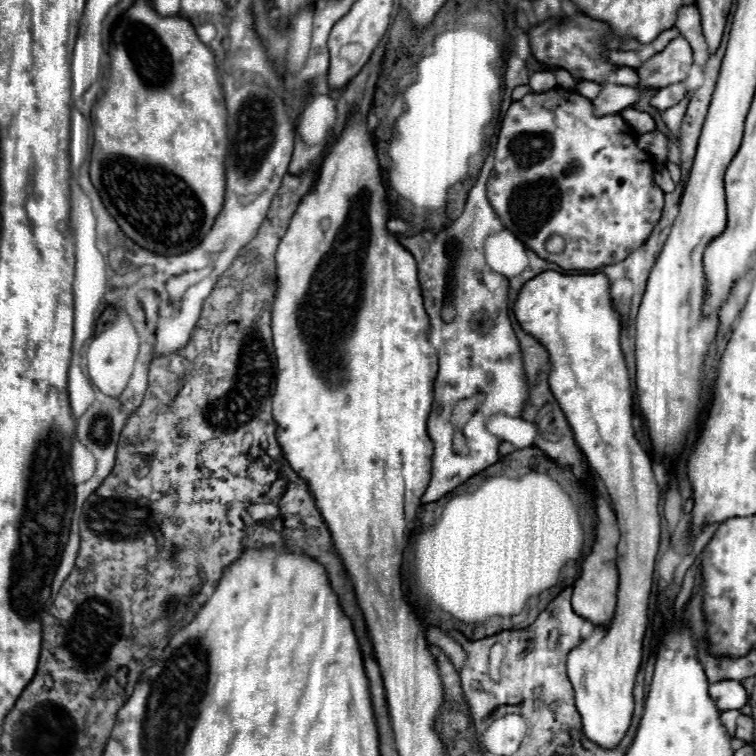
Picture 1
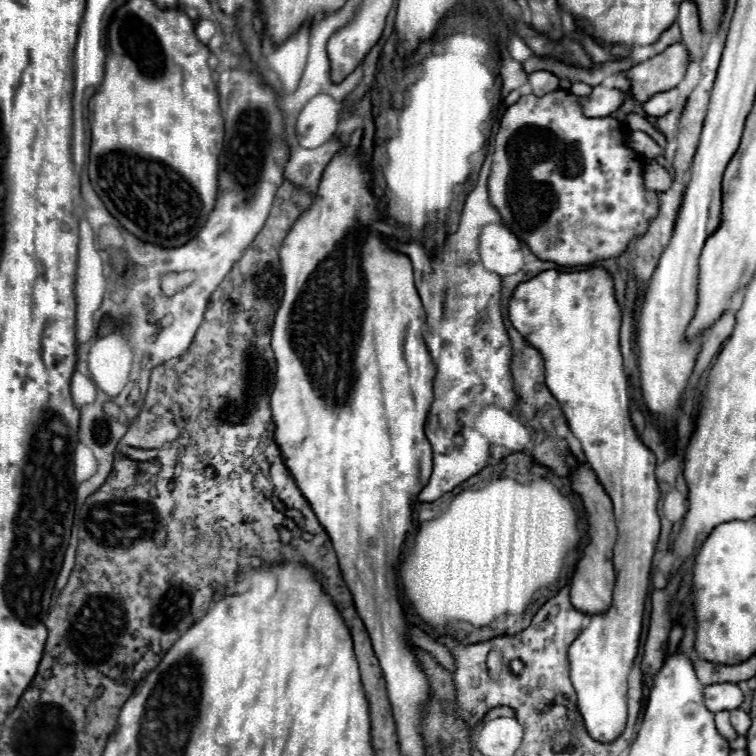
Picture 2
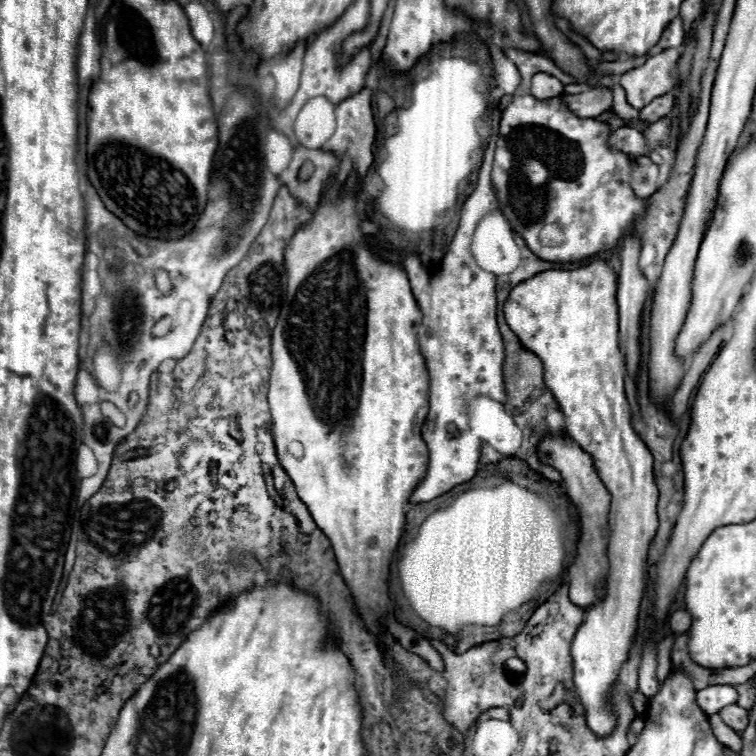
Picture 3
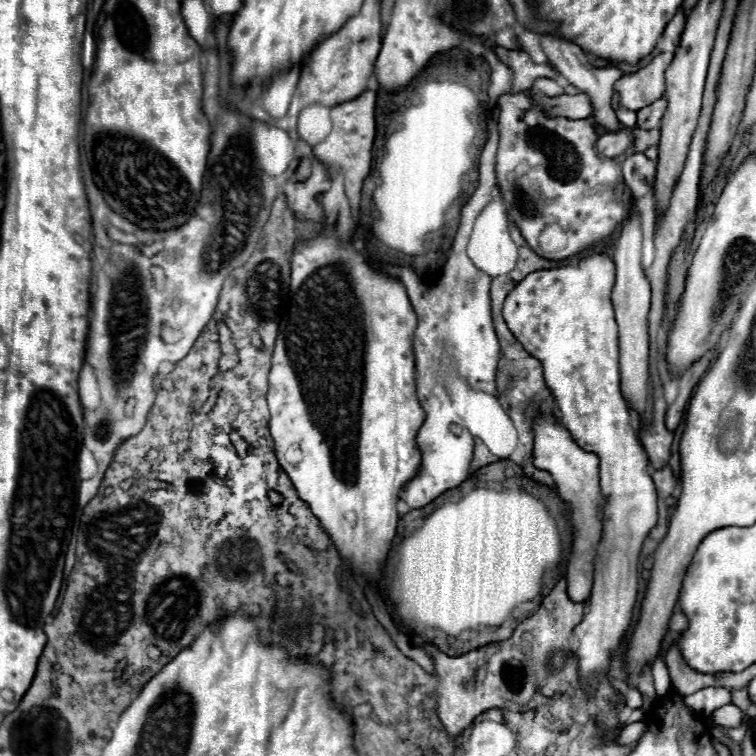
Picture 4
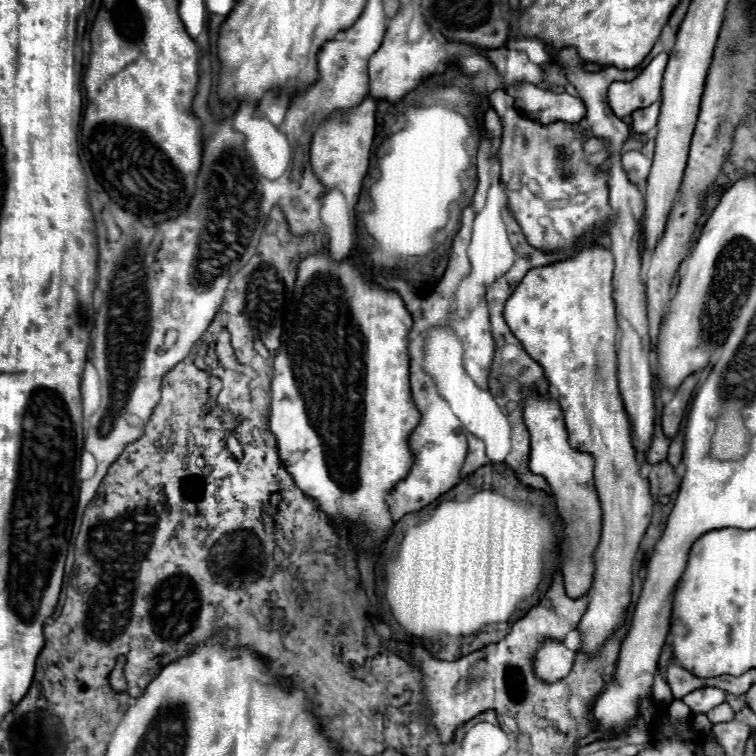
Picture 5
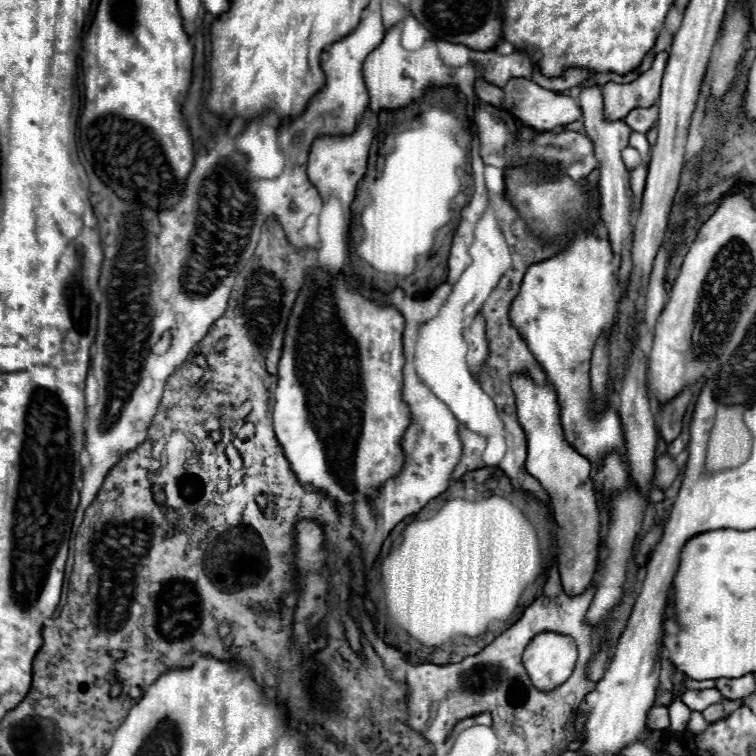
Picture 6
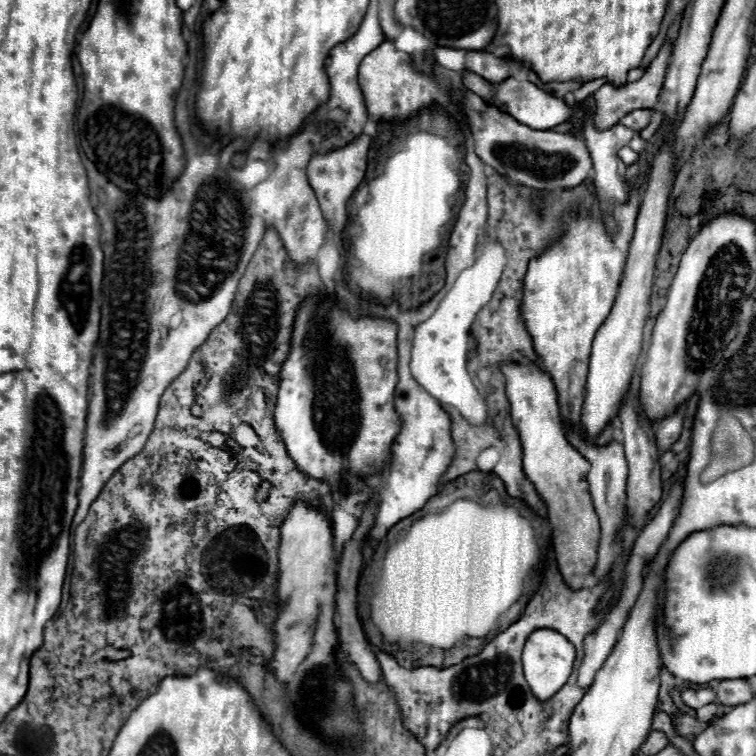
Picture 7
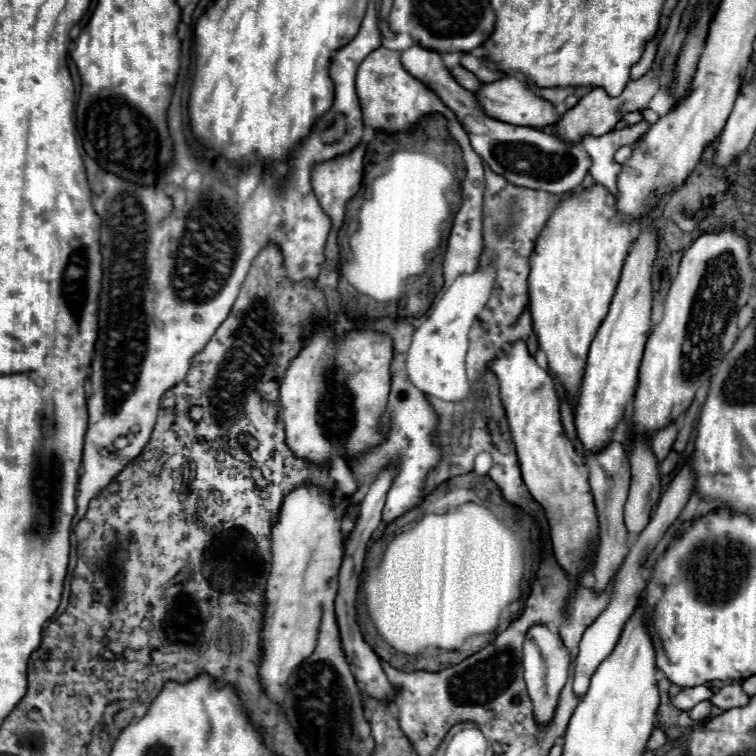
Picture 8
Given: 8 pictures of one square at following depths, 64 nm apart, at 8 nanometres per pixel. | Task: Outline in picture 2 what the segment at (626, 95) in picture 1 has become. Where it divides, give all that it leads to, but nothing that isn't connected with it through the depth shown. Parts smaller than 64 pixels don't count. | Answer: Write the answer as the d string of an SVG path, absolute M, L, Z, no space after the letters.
M596 86L588 96L578 96L578 104L582 106L584 116L588 118L604 118L618 110L628 96L620 94L616 88Z

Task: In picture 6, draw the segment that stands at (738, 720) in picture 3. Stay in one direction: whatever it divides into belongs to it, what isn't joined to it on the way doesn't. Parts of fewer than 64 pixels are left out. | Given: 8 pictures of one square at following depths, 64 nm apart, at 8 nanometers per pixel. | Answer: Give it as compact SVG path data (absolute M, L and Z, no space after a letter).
M712 704L706 710L702 710L702 716L706 722L718 722L720 718L724 718L724 710L722 704Z

